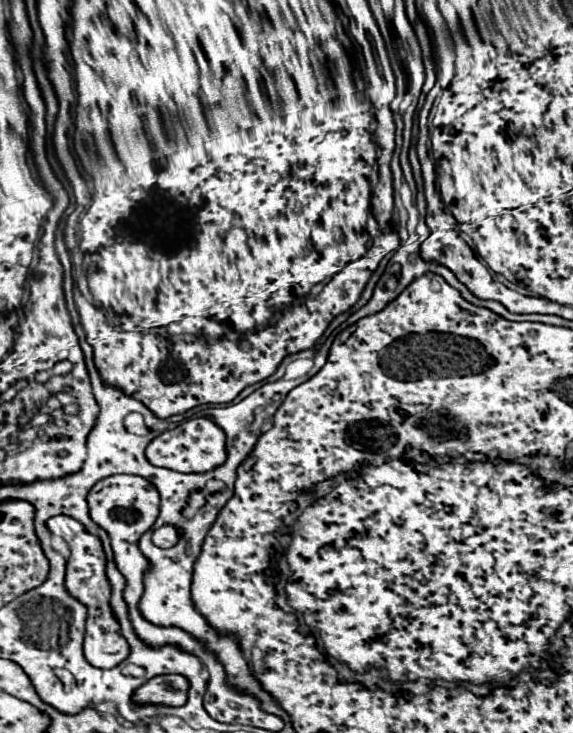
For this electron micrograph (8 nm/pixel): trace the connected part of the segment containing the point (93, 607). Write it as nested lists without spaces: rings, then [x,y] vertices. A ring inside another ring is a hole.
[[[52,516],[48,520],[48,530],[52,534],[62,536],[70,546],[70,558],[66,566],[66,588],[68,592],[88,606],[86,620],[86,638],[84,638],[84,656],[92,666],[98,668],[114,668],[130,654],[130,644],[118,632],[120,624],[110,606],[110,582],[106,576],[106,554],[102,550],[102,542],[98,536],[90,534],[78,520],[70,516]]]

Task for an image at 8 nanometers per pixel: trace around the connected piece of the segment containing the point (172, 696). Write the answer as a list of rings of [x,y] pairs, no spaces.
[[[162,674],[150,678],[134,694],[136,702],[148,704],[166,704],[166,706],[184,706],[188,702],[190,682],[180,674]]]

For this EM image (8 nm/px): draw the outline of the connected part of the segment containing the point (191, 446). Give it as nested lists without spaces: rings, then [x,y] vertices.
[[[192,418],[192,420],[178,424],[174,430],[168,430],[168,432],[156,436],[146,448],[146,458],[154,466],[184,472],[184,474],[188,474],[188,472],[196,472],[196,474],[210,472],[210,470],[222,466],[228,458],[226,434],[222,428],[218,428],[208,418]]]

